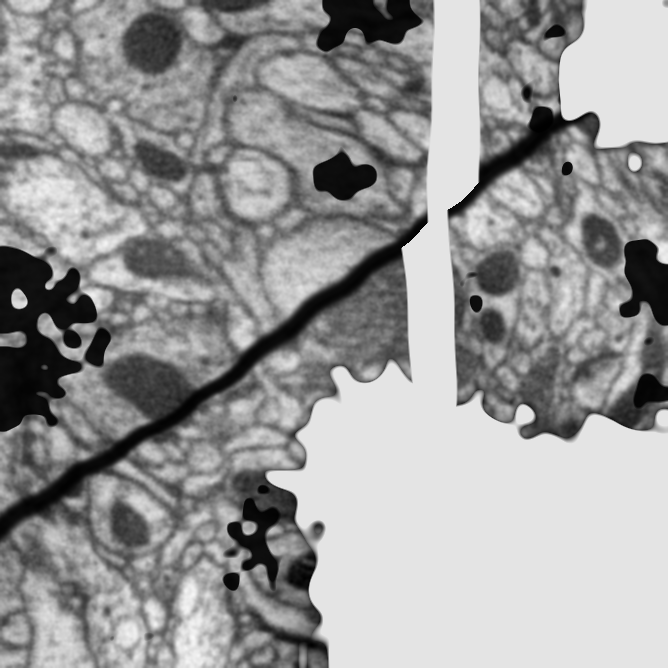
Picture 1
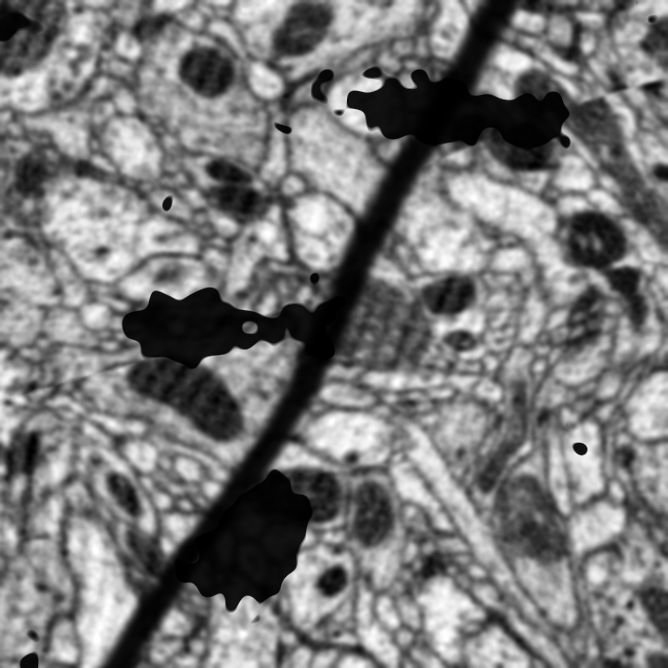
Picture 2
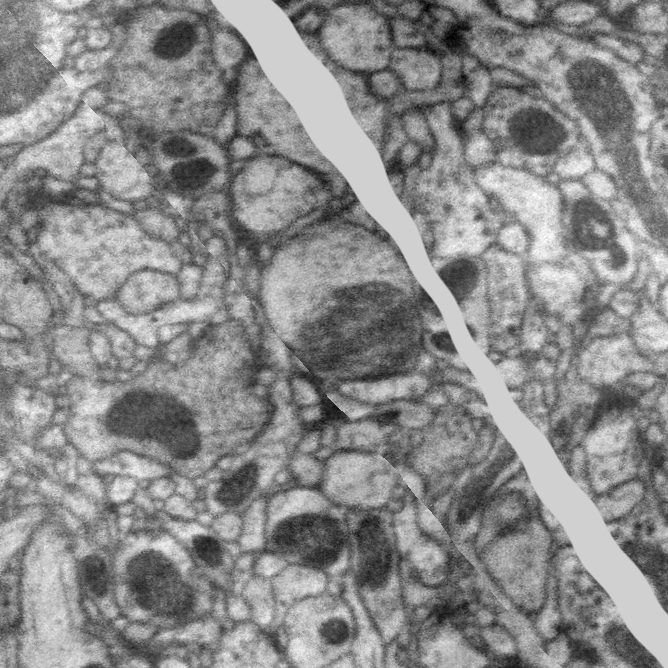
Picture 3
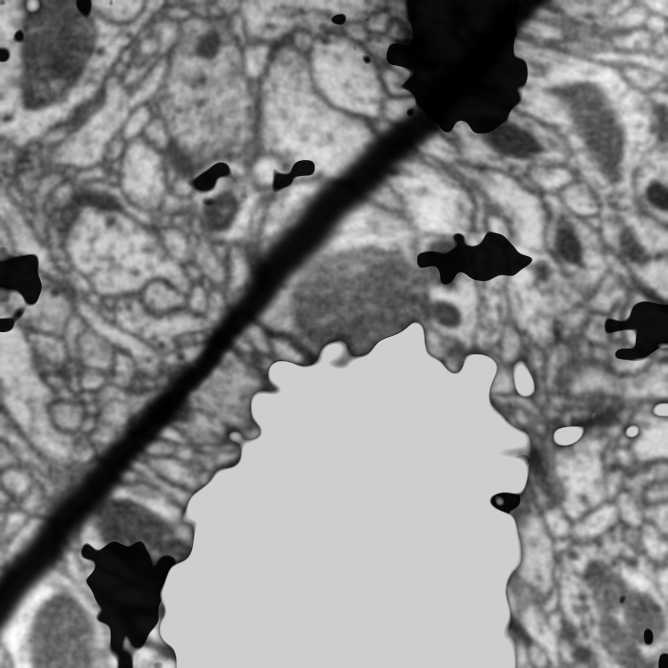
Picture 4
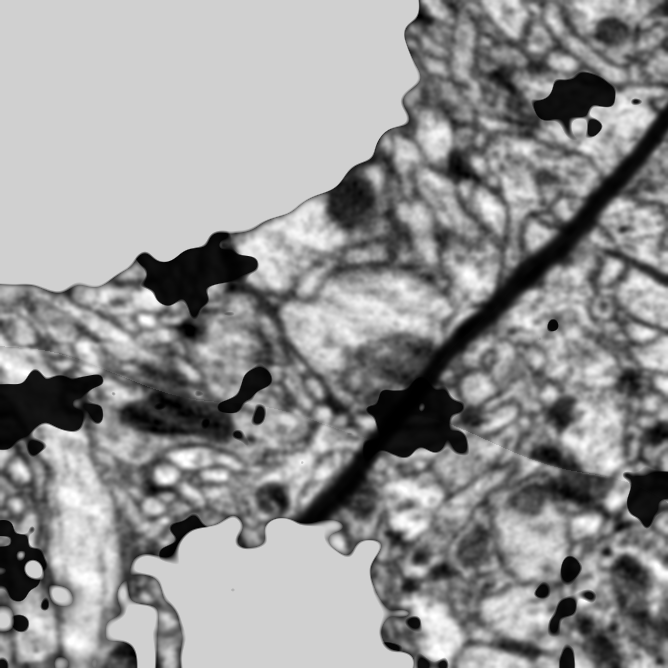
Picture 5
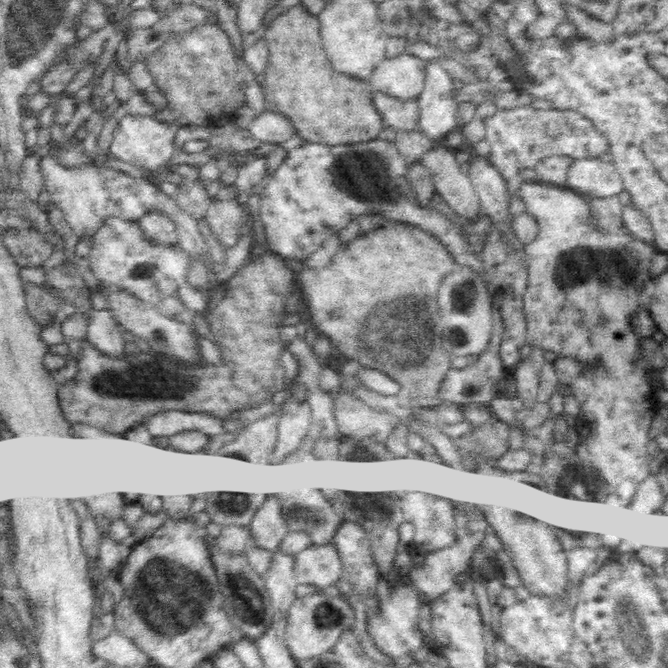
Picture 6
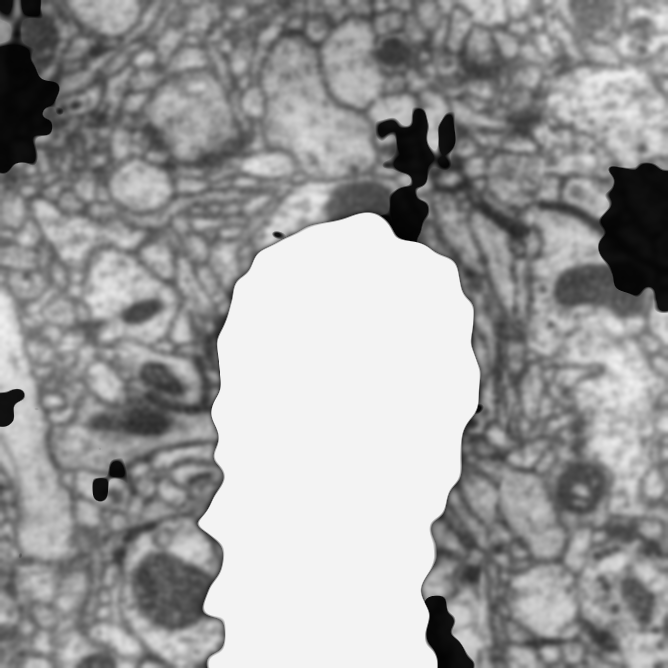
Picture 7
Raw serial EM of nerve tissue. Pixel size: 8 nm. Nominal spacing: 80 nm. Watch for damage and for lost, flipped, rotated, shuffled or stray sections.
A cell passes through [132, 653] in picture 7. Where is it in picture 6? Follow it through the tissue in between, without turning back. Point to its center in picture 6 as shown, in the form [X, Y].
[115, 647]

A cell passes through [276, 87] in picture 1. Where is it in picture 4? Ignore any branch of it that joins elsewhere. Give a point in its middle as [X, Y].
[345, 74]

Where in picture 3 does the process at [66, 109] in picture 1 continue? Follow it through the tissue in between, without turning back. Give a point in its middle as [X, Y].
[123, 169]

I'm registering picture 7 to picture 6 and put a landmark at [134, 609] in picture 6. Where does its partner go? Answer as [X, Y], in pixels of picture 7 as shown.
[134, 593]

